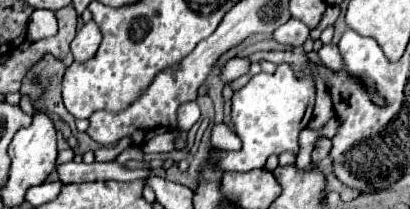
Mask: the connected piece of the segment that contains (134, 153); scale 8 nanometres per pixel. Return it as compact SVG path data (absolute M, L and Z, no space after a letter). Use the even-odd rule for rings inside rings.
M130 146L117 156L115 162L124 165L129 160L142 161L142 159L142 150L140 148Z

